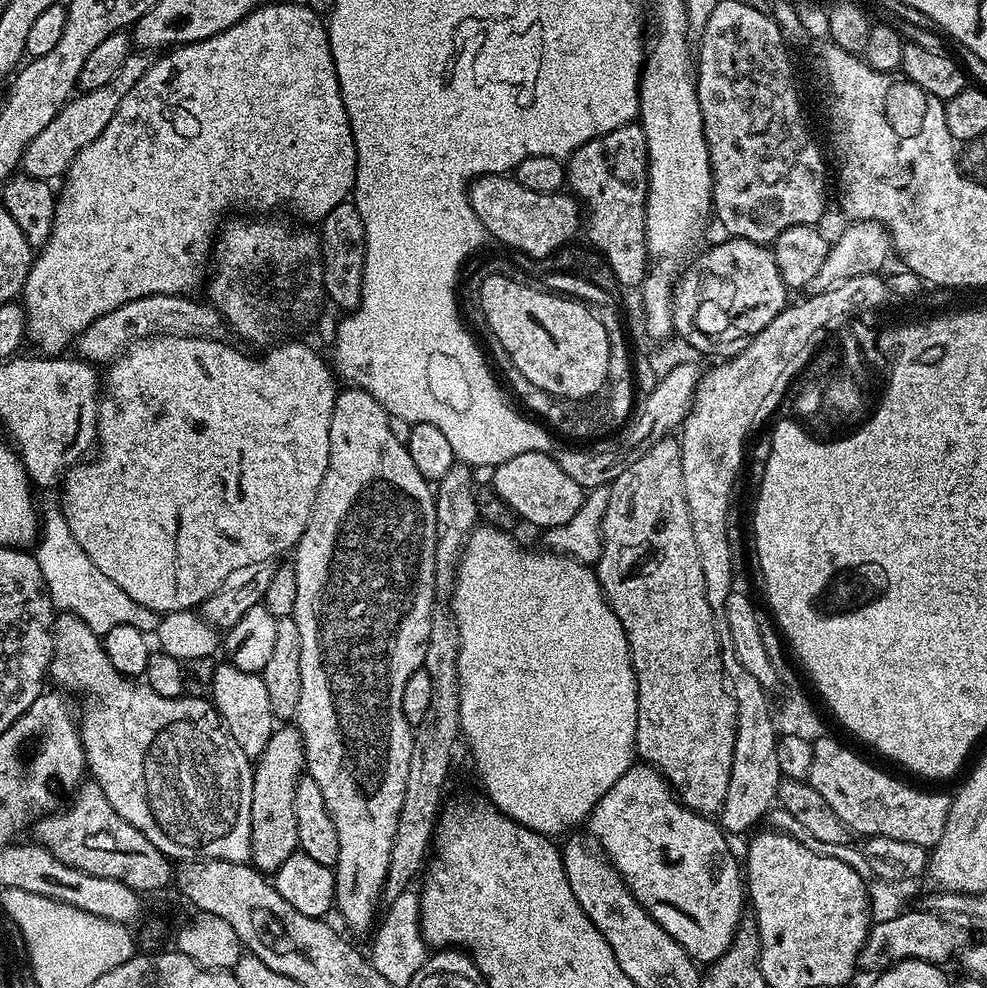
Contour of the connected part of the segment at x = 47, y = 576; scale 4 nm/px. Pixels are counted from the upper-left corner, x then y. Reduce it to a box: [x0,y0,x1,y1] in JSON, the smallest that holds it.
[34,492,158,636]

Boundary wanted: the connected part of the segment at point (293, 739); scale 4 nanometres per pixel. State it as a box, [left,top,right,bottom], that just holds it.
[250,726,305,874]

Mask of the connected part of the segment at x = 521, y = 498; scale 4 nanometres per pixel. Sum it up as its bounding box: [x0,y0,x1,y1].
[491,452,586,530]

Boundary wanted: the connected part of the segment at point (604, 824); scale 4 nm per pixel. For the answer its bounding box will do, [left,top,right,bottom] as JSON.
[588,764,746,966]

